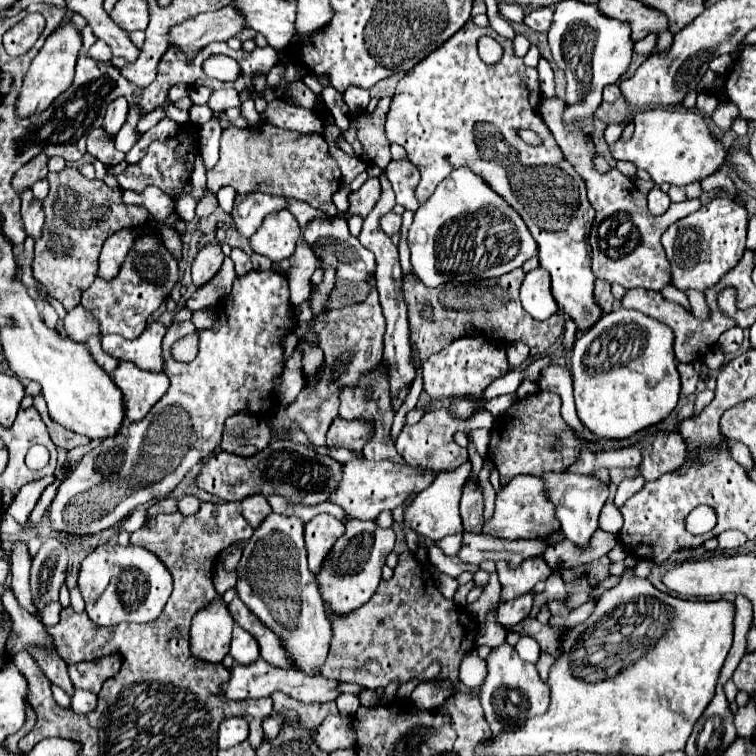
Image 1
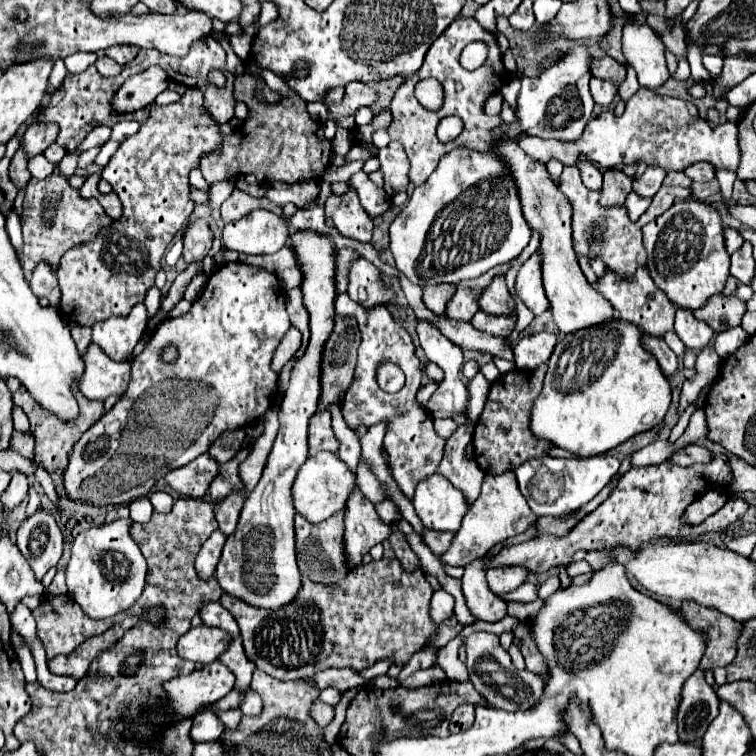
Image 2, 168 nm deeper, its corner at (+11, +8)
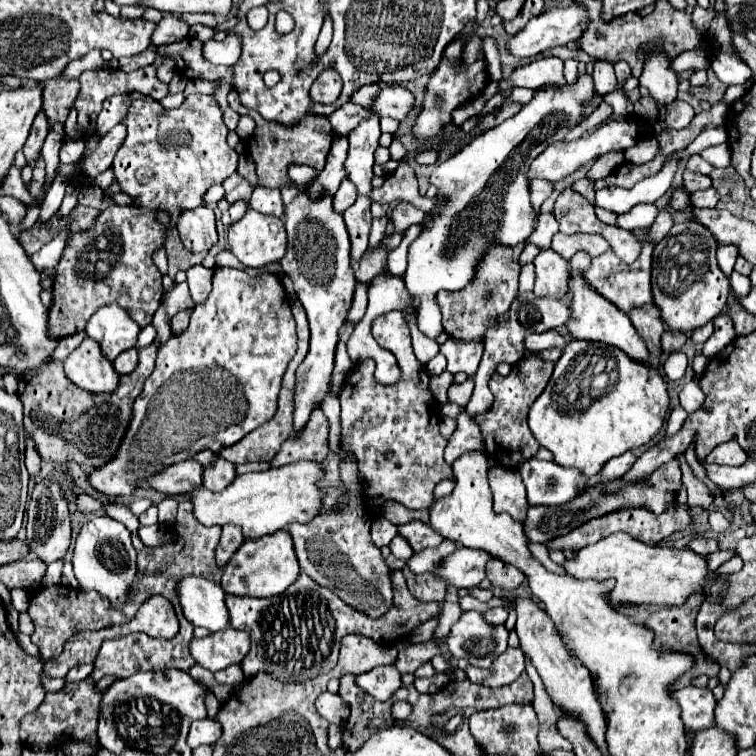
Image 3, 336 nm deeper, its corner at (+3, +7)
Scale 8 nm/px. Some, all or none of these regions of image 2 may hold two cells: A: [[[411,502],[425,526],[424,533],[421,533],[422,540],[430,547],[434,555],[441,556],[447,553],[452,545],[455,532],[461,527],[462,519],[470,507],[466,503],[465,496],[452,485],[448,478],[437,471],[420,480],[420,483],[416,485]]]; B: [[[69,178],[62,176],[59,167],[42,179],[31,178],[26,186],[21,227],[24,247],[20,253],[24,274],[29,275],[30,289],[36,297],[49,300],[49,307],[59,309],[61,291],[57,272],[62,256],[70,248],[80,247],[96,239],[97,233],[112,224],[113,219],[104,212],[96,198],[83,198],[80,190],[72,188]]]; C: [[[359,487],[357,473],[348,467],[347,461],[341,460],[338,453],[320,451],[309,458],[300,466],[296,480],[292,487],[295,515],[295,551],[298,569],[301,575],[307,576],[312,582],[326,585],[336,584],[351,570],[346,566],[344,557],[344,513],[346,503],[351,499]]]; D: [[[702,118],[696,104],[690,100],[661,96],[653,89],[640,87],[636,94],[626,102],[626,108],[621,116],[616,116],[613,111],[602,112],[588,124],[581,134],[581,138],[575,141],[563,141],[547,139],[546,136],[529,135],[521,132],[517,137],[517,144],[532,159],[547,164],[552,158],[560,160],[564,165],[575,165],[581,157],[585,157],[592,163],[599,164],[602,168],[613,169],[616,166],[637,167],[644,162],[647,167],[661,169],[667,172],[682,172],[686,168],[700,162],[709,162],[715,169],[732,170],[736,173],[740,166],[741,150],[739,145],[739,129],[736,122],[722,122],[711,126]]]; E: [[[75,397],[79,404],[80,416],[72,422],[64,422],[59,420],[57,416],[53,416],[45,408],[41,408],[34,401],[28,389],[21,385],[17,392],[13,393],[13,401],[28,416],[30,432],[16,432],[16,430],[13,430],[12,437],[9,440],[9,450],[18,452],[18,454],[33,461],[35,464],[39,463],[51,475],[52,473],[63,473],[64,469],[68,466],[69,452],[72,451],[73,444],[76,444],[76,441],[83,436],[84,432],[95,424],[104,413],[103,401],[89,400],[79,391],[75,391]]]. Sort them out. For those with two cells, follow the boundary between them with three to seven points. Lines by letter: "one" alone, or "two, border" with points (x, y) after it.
A: two, border (425, 529), (448, 530), (454, 533)
B: two, border (56, 273), (44, 262), (41, 262), (28, 274)
C: two, border (342, 512), (337, 511), (315, 523), (297, 513)
D: one
E: two, border (31, 430), (35, 439), (33, 460)

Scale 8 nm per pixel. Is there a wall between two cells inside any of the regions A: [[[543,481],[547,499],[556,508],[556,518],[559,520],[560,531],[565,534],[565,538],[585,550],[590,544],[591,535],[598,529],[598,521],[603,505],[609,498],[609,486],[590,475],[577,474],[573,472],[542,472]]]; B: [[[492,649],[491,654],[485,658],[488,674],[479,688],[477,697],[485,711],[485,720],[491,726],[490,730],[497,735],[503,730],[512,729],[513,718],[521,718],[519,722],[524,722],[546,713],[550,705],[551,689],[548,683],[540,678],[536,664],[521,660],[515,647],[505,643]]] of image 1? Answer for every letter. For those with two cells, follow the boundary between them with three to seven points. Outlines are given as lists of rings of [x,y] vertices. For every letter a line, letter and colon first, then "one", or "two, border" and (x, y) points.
A: one
B: one

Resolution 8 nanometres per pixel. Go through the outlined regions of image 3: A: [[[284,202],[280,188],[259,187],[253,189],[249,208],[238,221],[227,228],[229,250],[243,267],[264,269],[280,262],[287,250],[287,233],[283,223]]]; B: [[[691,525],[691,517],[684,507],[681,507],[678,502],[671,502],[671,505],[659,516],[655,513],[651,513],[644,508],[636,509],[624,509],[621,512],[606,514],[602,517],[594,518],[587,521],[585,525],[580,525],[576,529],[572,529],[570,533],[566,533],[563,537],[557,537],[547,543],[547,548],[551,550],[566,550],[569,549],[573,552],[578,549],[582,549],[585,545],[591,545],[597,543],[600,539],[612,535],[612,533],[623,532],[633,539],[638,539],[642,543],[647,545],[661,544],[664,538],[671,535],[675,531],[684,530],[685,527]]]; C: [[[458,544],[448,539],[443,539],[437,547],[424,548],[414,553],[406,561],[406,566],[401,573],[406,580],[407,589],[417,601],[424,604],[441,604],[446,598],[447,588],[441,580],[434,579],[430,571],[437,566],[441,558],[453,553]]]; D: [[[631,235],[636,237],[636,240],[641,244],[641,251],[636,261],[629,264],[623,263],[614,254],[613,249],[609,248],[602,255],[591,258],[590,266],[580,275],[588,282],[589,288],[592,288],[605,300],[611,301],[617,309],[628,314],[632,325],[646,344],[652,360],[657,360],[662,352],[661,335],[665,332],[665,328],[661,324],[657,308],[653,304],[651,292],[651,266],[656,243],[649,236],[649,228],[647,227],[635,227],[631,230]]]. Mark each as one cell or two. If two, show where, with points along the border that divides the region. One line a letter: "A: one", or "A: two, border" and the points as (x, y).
A: two, border (249, 208), (266, 214), (282, 218)
B: one
C: two, border (406, 565), (413, 573), (429, 573)
D: two, border (652, 304), (634, 305), (628, 313)

